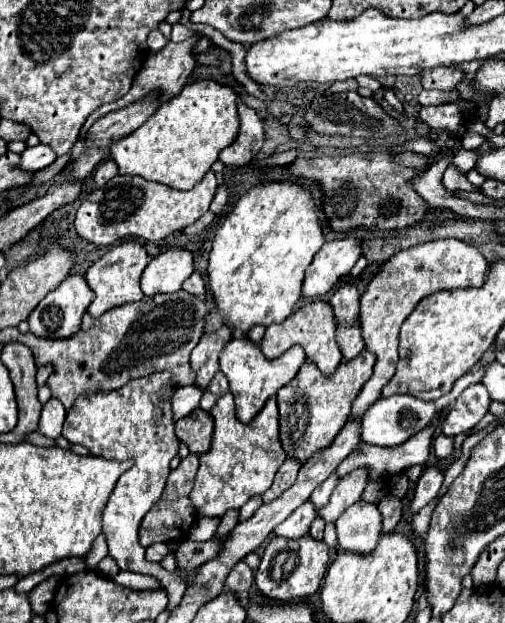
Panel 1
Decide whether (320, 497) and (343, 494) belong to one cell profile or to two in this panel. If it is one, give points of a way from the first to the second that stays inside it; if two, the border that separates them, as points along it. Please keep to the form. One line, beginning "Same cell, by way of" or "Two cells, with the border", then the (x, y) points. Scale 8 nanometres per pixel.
Two cells, with the border (316, 511), (319, 511), (329, 503), (329, 498), (339, 478)

